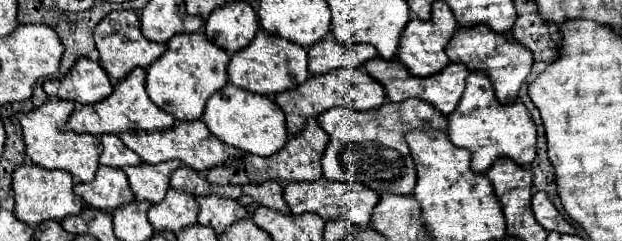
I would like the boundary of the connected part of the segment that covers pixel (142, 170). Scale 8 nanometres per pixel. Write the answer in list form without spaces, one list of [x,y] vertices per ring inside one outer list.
[[[167,160],[153,166],[139,164],[137,168],[123,168],[123,172],[127,174],[131,190],[139,202],[149,200],[157,204],[165,198],[165,192],[169,188],[169,174],[179,166],[179,160]]]

